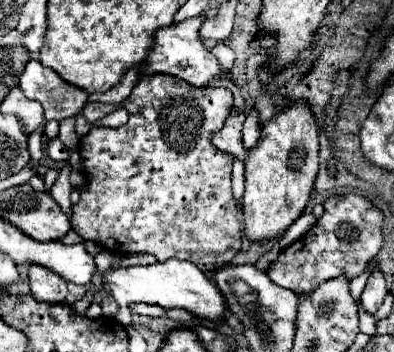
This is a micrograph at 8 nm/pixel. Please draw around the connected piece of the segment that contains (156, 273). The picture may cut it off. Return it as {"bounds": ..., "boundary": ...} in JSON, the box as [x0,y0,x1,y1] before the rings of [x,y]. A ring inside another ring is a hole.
{"bounds":[102,258,224,320],"boundary":[[[170,258],[166,262],[156,262],[150,266],[128,266],[128,268],[108,268],[102,272],[102,280],[108,292],[114,296],[118,306],[130,306],[134,302],[158,304],[162,308],[184,308],[196,314],[198,318],[222,320],[224,318],[224,298],[218,292],[216,284],[204,276],[196,264],[186,260]]]}

